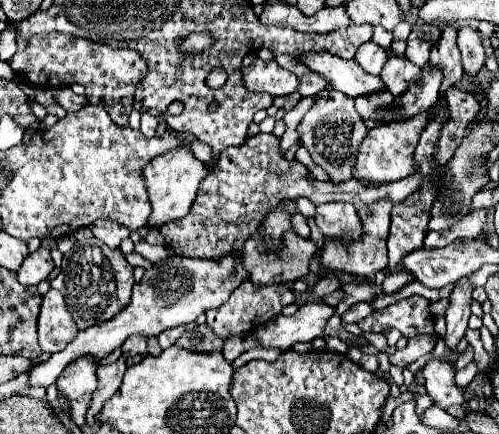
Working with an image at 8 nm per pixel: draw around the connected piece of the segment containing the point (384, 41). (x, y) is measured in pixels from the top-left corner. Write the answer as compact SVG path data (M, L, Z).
M380 25L373 26L373 36L371 40L384 48L389 48L393 41L393 34L392 32L386 31Z

